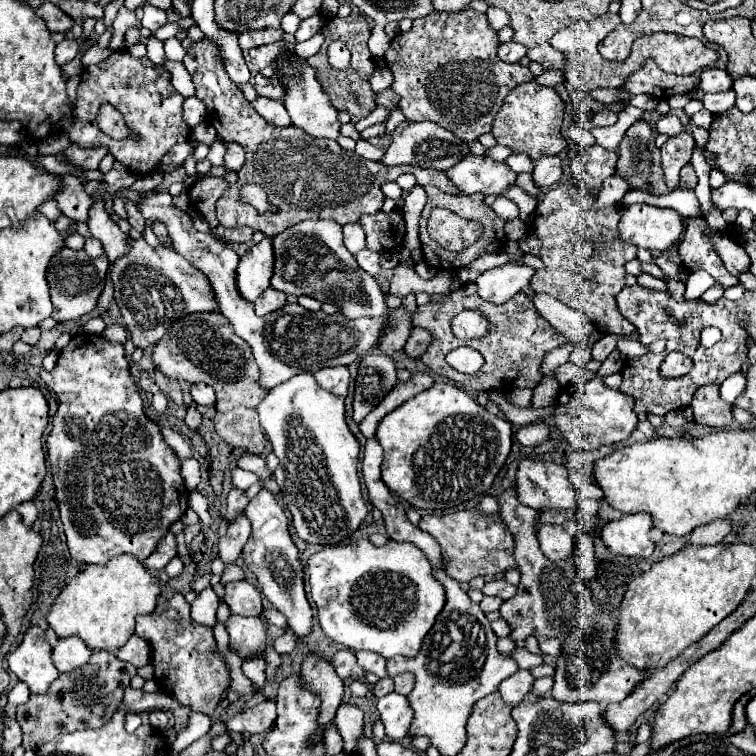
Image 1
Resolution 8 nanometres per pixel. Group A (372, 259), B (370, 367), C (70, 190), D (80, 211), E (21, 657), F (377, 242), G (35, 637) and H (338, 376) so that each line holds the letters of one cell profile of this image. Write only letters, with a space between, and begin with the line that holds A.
A
B
C D
E G
F
H

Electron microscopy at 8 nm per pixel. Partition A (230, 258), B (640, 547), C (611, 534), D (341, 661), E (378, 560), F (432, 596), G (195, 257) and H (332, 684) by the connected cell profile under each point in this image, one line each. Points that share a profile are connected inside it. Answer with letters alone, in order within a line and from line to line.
A G
B C
D
E F
H

